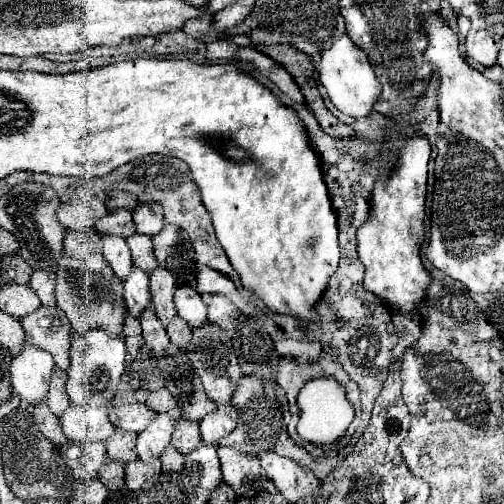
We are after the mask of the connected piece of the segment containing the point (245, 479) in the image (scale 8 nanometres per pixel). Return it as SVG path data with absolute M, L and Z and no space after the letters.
M219 447L217 453L221 461L223 481L233 487L237 495L243 495L249 489L251 481L261 475L259 459L251 453L241 453L233 447Z

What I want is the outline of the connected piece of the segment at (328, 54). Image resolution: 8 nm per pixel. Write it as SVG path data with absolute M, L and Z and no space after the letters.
M339 35L333 45L321 53L321 61L317 65L317 73L319 73L319 81L323 83L323 87L329 93L331 103L351 115L351 117L363 117L369 111L373 111L373 103L377 101L379 93L381 93L381 85L377 83L377 77L371 69L369 59L365 57L365 51L357 49L357 45L353 45L353 41L345 35Z

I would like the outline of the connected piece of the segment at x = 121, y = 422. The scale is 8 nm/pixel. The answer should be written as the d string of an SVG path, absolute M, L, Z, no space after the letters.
M125 403L111 409L111 423L115 427L121 427L125 431L141 433L155 417L155 411L151 411L145 403Z

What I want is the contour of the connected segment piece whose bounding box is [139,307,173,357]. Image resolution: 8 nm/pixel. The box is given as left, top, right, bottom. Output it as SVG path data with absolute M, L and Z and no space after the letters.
M145 309L145 313L141 313L139 317L139 323L141 323L141 329L143 329L143 339L145 343L153 349L153 353L157 357L161 357L165 353L165 349L169 345L173 345L165 333L165 327L161 325L161 321L157 321L157 315L153 313L153 309Z

